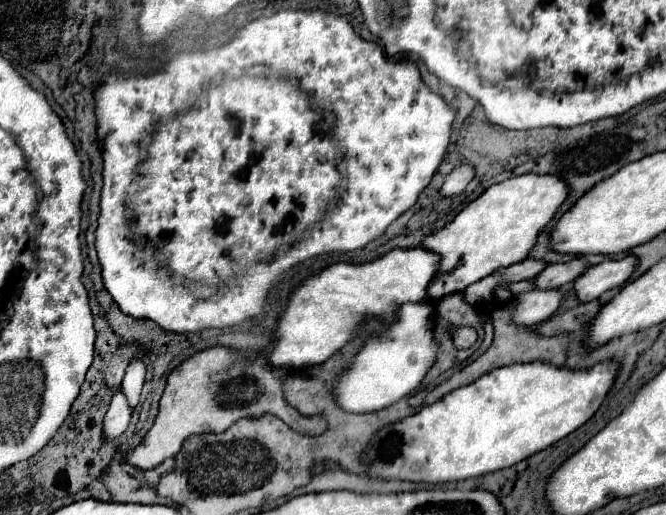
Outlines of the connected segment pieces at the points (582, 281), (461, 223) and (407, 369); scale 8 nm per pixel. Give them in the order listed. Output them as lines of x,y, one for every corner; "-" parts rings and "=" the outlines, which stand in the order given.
629,254
623,260
605,260
597,266
585,270
583,276
575,280
575,292
581,302
591,302
603,292
621,286
629,280
637,266
637,256
=
523,174
489,186
477,200
461,210
443,230
431,234
423,248
441,256
439,280
429,286
429,298
443,298
463,292
469,284
525,260
537,242
541,230
555,218
569,196
569,188
559,176
=
403,304
395,322
387,326
383,336
367,340
361,352
349,362
343,376
335,384
337,404
355,414
383,410
397,400
415,392
437,358
437,344
433,340
431,326
433,308
429,304

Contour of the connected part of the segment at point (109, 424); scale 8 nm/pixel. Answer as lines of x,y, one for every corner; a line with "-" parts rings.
119,390
113,396
109,410
105,414
105,420
103,420
103,440
117,440
127,430
129,418
131,418
131,410
127,406
123,392

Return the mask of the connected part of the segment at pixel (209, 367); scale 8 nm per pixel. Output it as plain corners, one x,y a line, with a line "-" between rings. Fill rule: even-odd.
223,346
207,348
191,356
171,372
159,402
157,420
143,438
143,442
129,452
129,464
145,470
155,468
165,458
177,456
183,442
193,434
225,432
241,418
257,418
265,414
275,414
299,434
315,436
325,432
327,422
323,416
301,416
293,406
289,406
283,396
283,376
285,370
269,366
267,352
261,352
253,360
247,360
243,364
239,362
237,350

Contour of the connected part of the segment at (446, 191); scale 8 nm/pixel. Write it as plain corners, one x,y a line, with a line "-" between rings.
463,164
463,166
455,168
455,170
445,178
445,182
443,182
443,186
441,186
441,196
443,196
443,198
455,198
455,196
459,196
459,194
465,190
465,186
471,182
473,174
475,174
475,170
473,170
473,166
469,166
469,164

